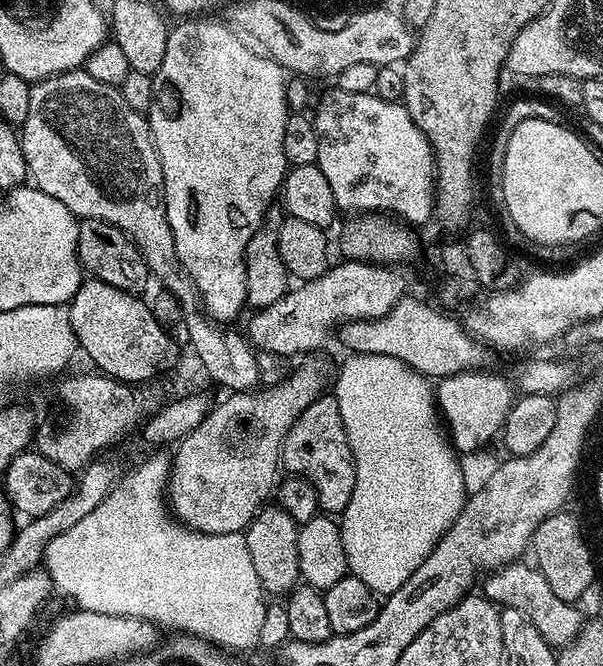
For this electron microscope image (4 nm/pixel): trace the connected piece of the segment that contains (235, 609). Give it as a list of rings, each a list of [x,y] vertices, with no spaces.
[[[166,455],[152,456],[144,460],[132,473],[123,477],[122,483],[112,489],[96,510],[87,514],[86,518],[75,523],[70,530],[58,534],[56,538],[48,542],[44,548],[42,566],[47,569],[52,579],[53,589],[57,593],[69,596],[75,607],[81,612],[93,612],[94,614],[118,614],[119,616],[133,616],[139,620],[148,620],[151,624],[164,628],[177,628],[180,634],[196,636],[199,640],[209,640],[221,649],[228,648],[256,648],[260,643],[260,631],[264,621],[264,609],[266,607],[266,593],[264,587],[258,582],[258,574],[254,570],[254,562],[250,559],[250,550],[246,546],[246,538],[243,534],[206,533],[196,532],[193,528],[185,527],[170,515],[169,505],[166,503],[166,493],[169,491],[170,460]]]

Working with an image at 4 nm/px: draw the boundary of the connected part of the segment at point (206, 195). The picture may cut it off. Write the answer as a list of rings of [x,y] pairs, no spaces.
[[[184,18],[180,25],[173,27],[168,34],[166,42],[166,58],[162,58],[162,66],[154,73],[152,89],[154,98],[146,119],[152,131],[152,141],[156,144],[156,153],[162,162],[162,178],[164,179],[164,205],[166,206],[166,218],[170,222],[170,230],[174,234],[174,246],[178,246],[178,258],[186,270],[186,274],[194,282],[194,286],[200,295],[200,302],[205,313],[213,322],[228,326],[231,320],[240,316],[240,311],[245,311],[248,299],[246,298],[246,246],[254,238],[254,234],[264,224],[269,208],[273,207],[272,200],[281,195],[284,186],[284,175],[288,173],[289,163],[282,146],[282,137],[286,134],[286,122],[290,115],[288,105],[288,88],[284,84],[285,69],[273,62],[263,51],[255,47],[247,48],[241,37],[227,23],[219,24],[216,20],[204,20],[208,18]]]

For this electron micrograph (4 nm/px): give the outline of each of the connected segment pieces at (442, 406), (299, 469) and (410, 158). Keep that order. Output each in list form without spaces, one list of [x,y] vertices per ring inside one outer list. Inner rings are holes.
[[[489,370],[460,372],[456,376],[445,376],[439,381],[434,395],[439,415],[446,425],[450,443],[457,453],[476,452],[483,444],[501,435],[507,421],[508,411],[512,408],[514,392],[500,376]],[[512,392],[513,394],[512,394]]]
[[[322,394],[313,404],[306,406],[306,410],[302,410],[286,434],[280,458],[291,475],[301,476],[314,486],[321,513],[339,514],[346,510],[350,494],[354,494],[356,467],[350,442],[346,438],[346,426],[342,422],[342,410],[338,410],[335,395]]]
[[[335,86],[329,88],[329,92],[322,93],[320,101],[316,104],[314,123],[318,134],[318,158],[315,164],[320,167],[322,174],[326,174],[326,182],[330,182],[330,190],[334,190],[337,209],[341,213],[348,212],[344,214],[395,214],[403,223],[409,226],[424,224],[428,219],[431,221],[434,216],[434,157],[432,146],[422,134],[422,130],[418,130],[414,118],[410,118],[410,114],[404,109],[403,103],[394,100],[383,100],[378,98],[373,91],[353,94],[350,90],[342,90]]]

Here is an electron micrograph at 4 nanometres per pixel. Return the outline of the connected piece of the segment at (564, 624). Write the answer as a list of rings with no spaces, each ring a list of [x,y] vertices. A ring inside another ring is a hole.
[[[524,563],[507,564],[504,568],[487,573],[483,577],[482,595],[485,600],[491,600],[497,606],[517,608],[519,612],[526,614],[526,618],[530,618],[530,622],[534,622],[534,626],[538,626],[538,634],[542,634],[542,638],[546,638],[546,642],[551,644],[553,649],[564,648],[576,638],[582,627],[577,605],[571,600],[558,598],[558,594],[550,590],[550,582],[546,582],[539,568],[531,563]]]

